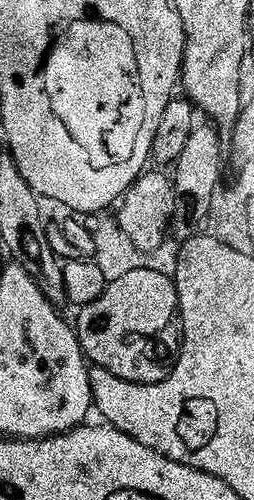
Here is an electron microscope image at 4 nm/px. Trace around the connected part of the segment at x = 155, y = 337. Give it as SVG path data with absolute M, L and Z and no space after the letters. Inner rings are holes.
M152 266L132 270L129 274L118 275L116 278L108 281L105 292L97 301L93 301L89 305L82 307L77 313L79 313L77 320L75 319L77 340L81 344L81 351L84 352L86 361L92 367L107 370L111 374L115 374L115 378L123 378L132 384L158 384L160 380L166 380L172 374L173 367L177 365L177 358L181 354L181 341L183 337L181 334L181 318L177 307L177 286L170 277L168 280L163 273L156 272Z

